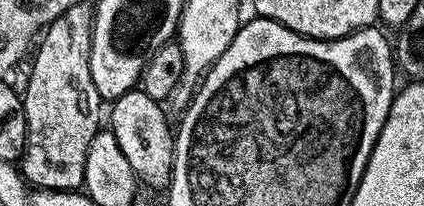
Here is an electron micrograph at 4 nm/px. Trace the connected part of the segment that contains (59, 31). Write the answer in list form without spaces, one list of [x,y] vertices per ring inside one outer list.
[[[60,16],[43,30],[28,73],[28,86],[22,89],[27,137],[18,168],[24,180],[38,189],[79,190],[84,184],[90,139],[102,125],[102,98],[98,87],[94,87],[94,79],[90,79],[92,22],[68,19]]]

